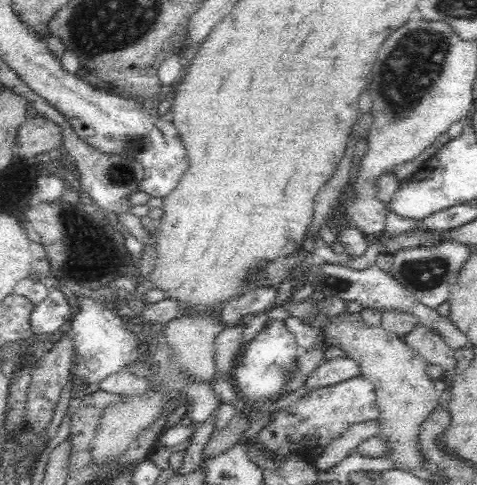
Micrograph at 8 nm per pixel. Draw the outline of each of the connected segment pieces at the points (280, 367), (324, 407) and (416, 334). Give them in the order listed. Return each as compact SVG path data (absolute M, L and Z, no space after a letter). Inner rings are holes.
M270 321L265 327L259 330L259 333L254 337L245 347L245 351L241 354L242 360L236 360L238 362L236 368L233 370L232 379L234 380L234 386L237 386L238 391L236 394L239 398L247 398L247 400L260 400L260 398L266 398L266 396L276 396L282 386L284 386L284 374L286 370L292 368L292 362L296 360L300 347L296 344L296 339L292 337L292 333L288 332L288 329L284 326L282 321Z
M360 374L334 386L319 388L316 393L306 395L292 406L276 410L273 421L261 428L252 441L259 442L270 452L277 452L287 438L292 447L309 439L318 439L321 443L326 443L340 436L348 426L374 420L377 415L374 385L371 380Z
M418 324L403 338L408 347L415 350L426 364L436 364L443 372L453 373L456 368L455 350L452 350L432 329Z

